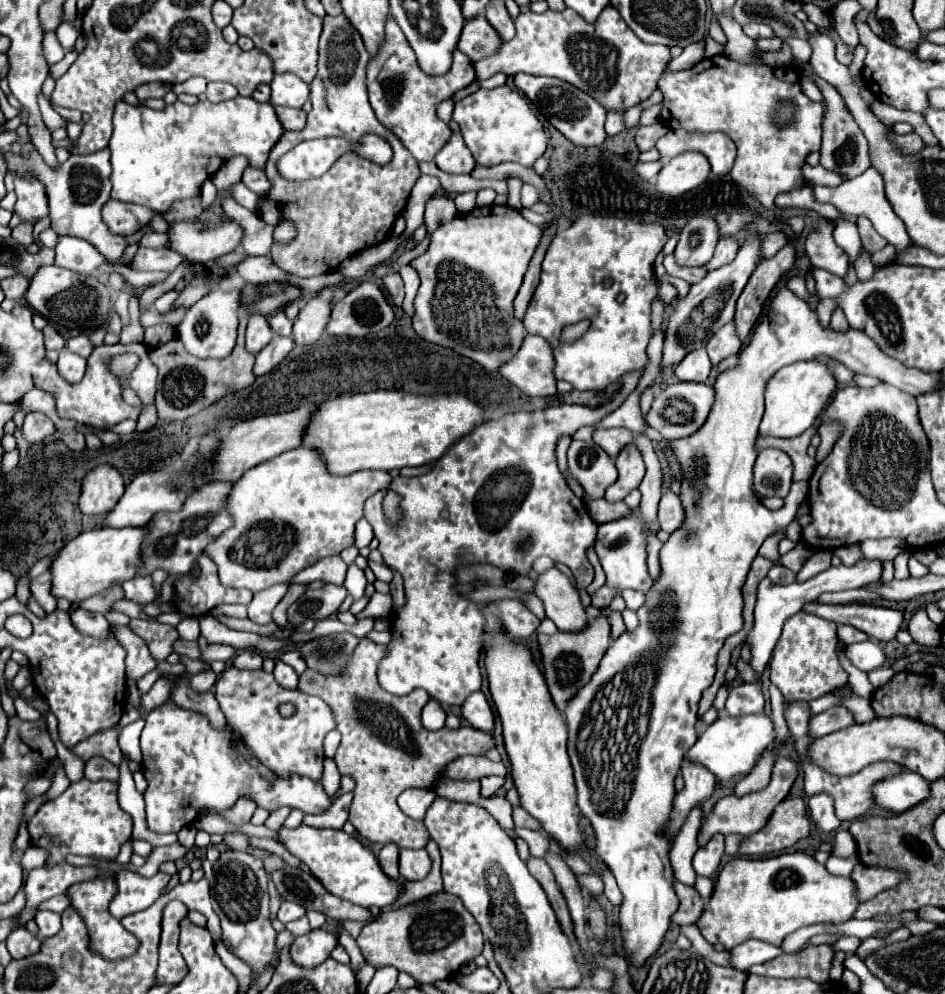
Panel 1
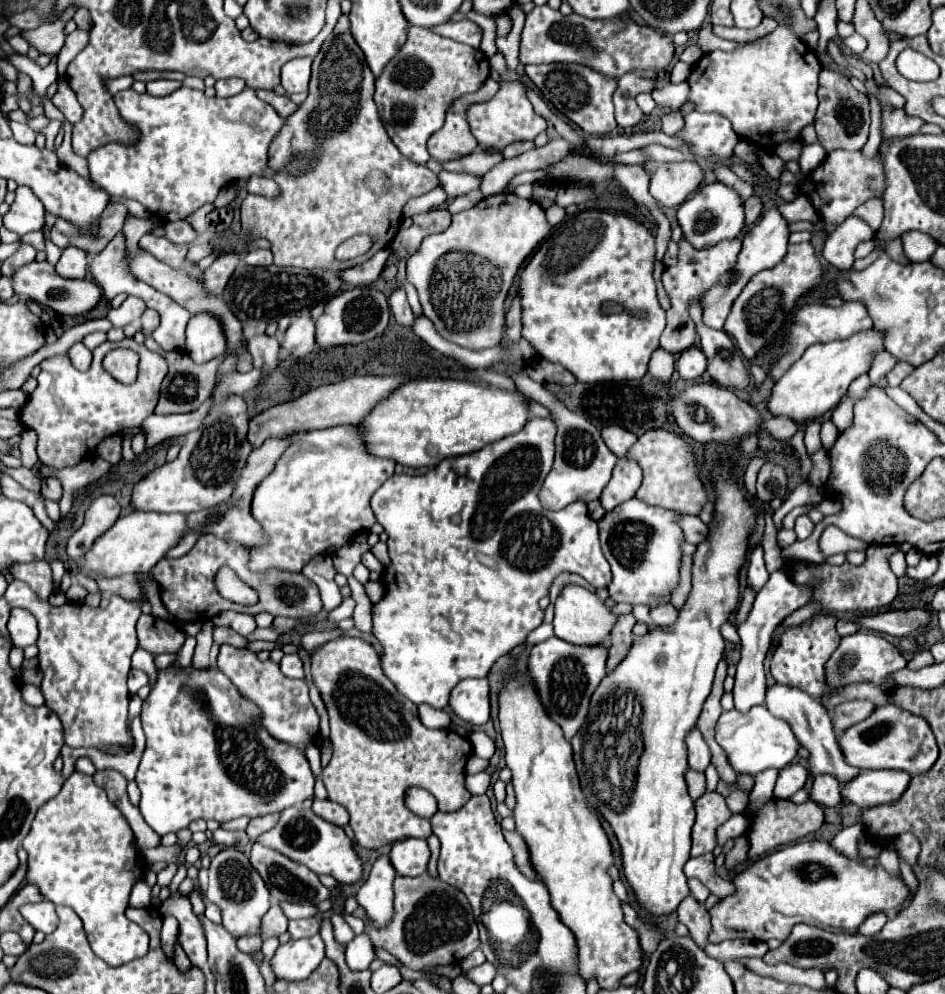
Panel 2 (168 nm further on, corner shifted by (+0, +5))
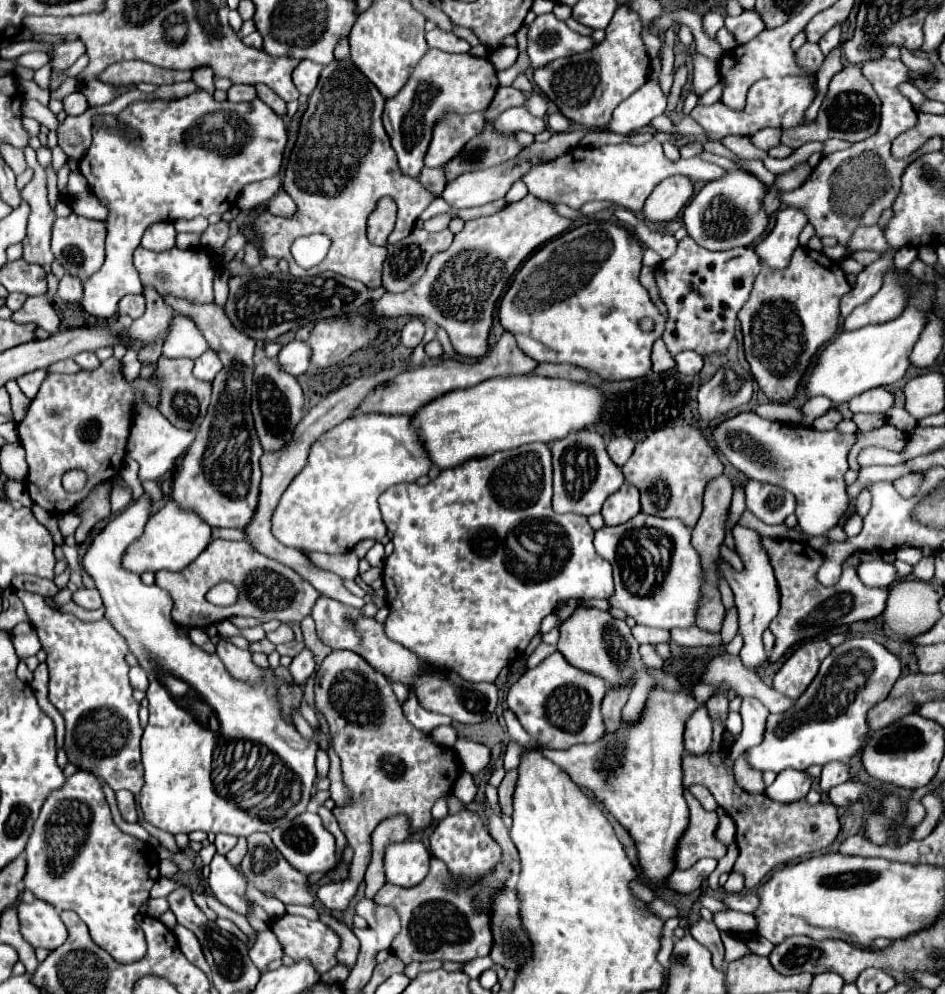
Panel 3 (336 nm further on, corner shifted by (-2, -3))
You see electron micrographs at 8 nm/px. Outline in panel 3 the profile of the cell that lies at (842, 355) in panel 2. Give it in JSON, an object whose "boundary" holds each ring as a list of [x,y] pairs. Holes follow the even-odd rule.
{"boundary":[[[905,308],[901,316],[891,322],[865,326],[855,332],[841,332],[833,342],[829,342],[817,358],[813,372],[805,380],[805,396],[825,396],[835,406],[849,402],[851,398],[863,394],[875,386],[889,386],[903,378],[909,368],[909,352],[919,338],[919,332],[925,324],[925,314],[917,308]]]}

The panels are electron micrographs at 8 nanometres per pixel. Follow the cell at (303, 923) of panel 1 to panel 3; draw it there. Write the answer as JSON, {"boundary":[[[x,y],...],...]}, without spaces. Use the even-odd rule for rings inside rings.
{"boundary":[[[283,916],[271,922],[273,932],[287,956],[301,960],[307,958],[323,974],[335,966],[335,952],[339,948],[339,936],[323,922],[311,922],[303,916]]]}

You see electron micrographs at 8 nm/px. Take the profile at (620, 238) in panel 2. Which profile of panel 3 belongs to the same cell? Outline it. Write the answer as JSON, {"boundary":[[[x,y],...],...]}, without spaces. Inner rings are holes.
{"boundary":[[[611,222],[581,224],[547,242],[523,264],[503,296],[499,320],[505,330],[515,334],[519,348],[538,363],[573,364],[607,382],[637,380],[651,372],[651,348],[665,328],[665,318],[649,298],[647,290],[639,284],[641,266],[643,246],[625,228]],[[645,316],[655,320],[653,332],[639,330],[637,324]]]}

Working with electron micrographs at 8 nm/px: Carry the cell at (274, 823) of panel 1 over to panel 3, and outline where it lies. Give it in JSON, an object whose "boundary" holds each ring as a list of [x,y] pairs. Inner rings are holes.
{"boundary":[[[239,838],[237,846],[235,846],[231,852],[227,852],[227,860],[229,860],[233,866],[239,866],[245,854],[247,854],[247,838]]]}

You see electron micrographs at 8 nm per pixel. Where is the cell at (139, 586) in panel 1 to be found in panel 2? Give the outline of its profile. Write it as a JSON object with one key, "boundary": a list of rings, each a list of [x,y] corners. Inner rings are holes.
{"boundary":[[[13,580],[5,592],[5,598],[13,608],[25,608],[35,618],[39,636],[36,645],[39,646],[39,668],[43,670],[43,682],[41,690],[45,696],[45,706],[57,712],[59,720],[63,722],[65,730],[65,744],[79,748],[99,748],[107,750],[111,746],[119,746],[125,752],[131,752],[135,748],[133,736],[127,728],[127,674],[131,670],[131,656],[137,648],[137,634],[135,624],[141,616],[139,604],[129,602],[121,596],[111,596],[109,606],[103,608],[91,608],[83,602],[67,602],[63,606],[51,606],[47,600],[41,600],[25,582]]]}

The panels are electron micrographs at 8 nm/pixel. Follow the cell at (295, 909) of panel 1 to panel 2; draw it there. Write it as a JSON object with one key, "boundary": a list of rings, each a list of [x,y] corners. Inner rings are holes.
{"boundary":[[[273,904],[269,908],[269,912],[263,916],[263,922],[261,922],[261,940],[267,940],[267,938],[279,938],[283,932],[287,932],[287,918],[283,914],[283,910]]]}

